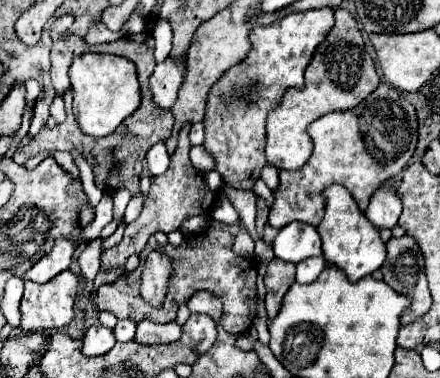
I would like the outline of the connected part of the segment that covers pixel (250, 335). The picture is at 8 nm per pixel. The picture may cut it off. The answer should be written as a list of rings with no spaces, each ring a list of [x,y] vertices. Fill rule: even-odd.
[[[253,326],[240,334],[235,342],[235,346],[243,351],[250,351],[253,348],[253,345],[258,340],[258,333],[257,330]]]

